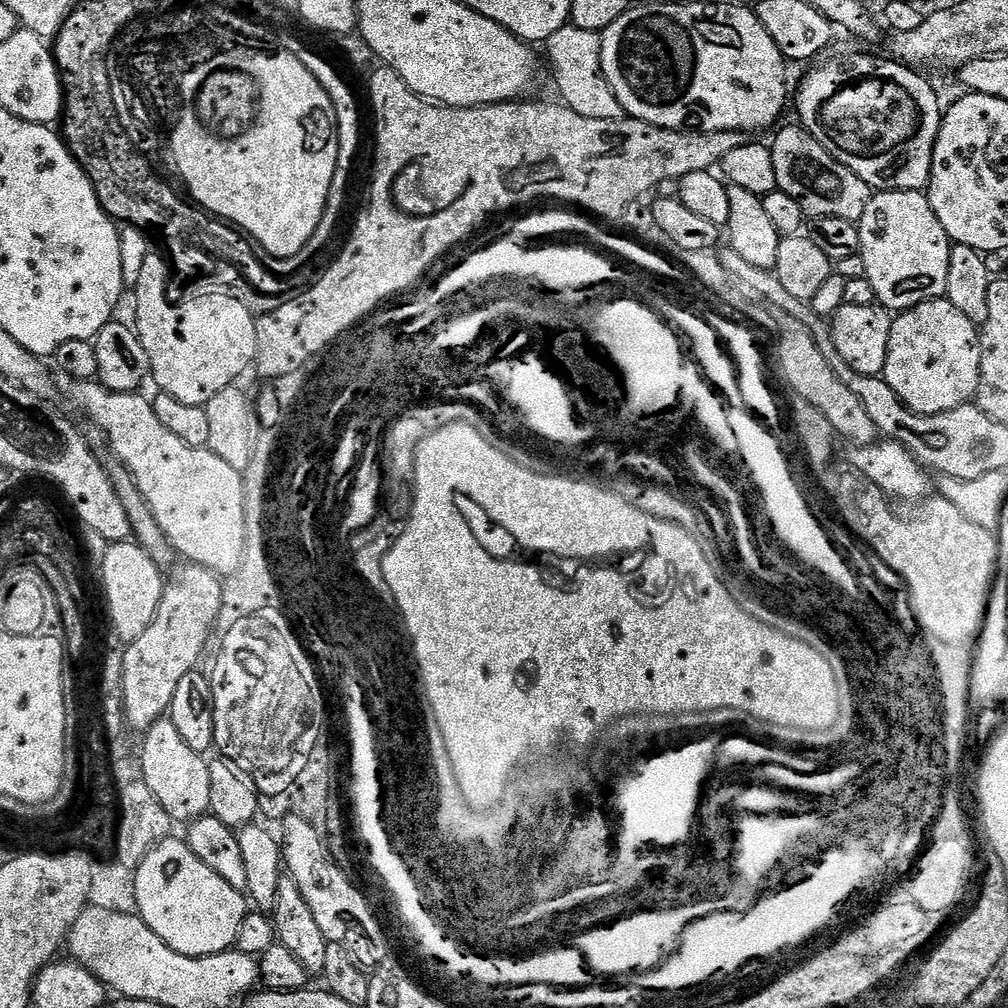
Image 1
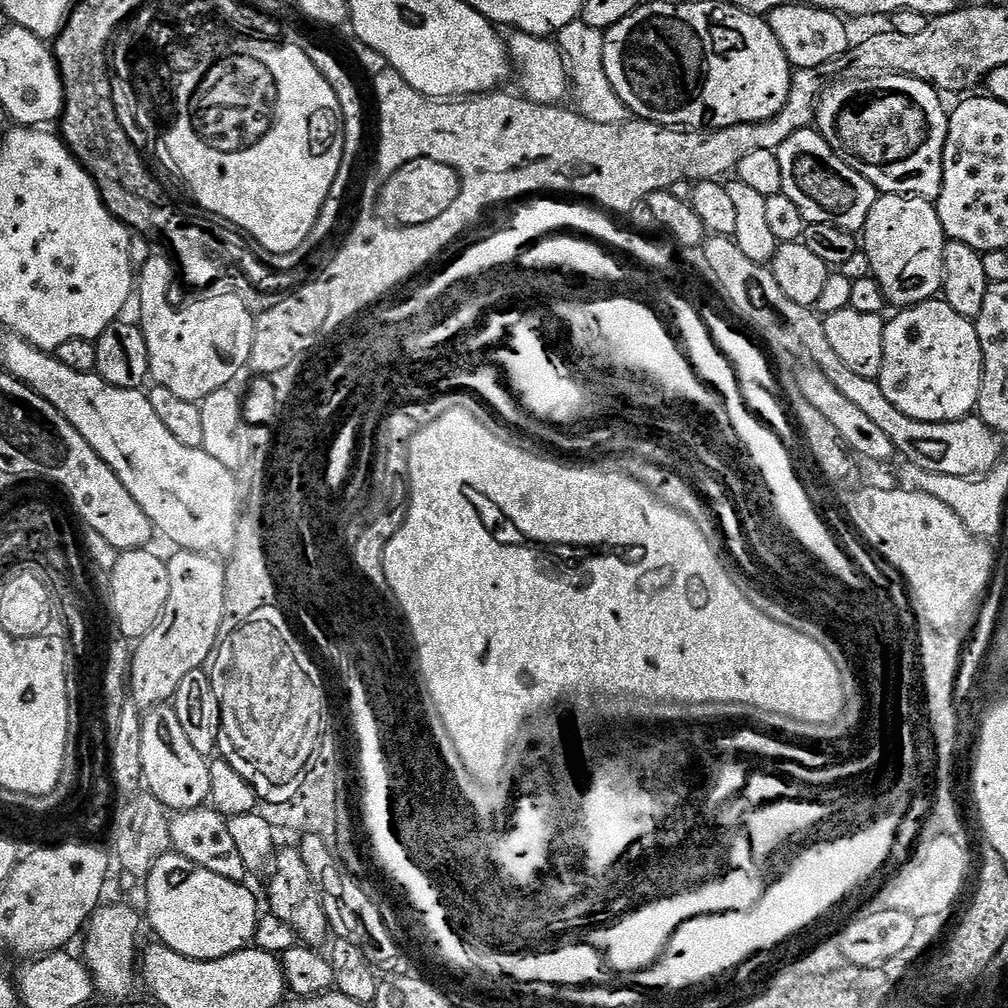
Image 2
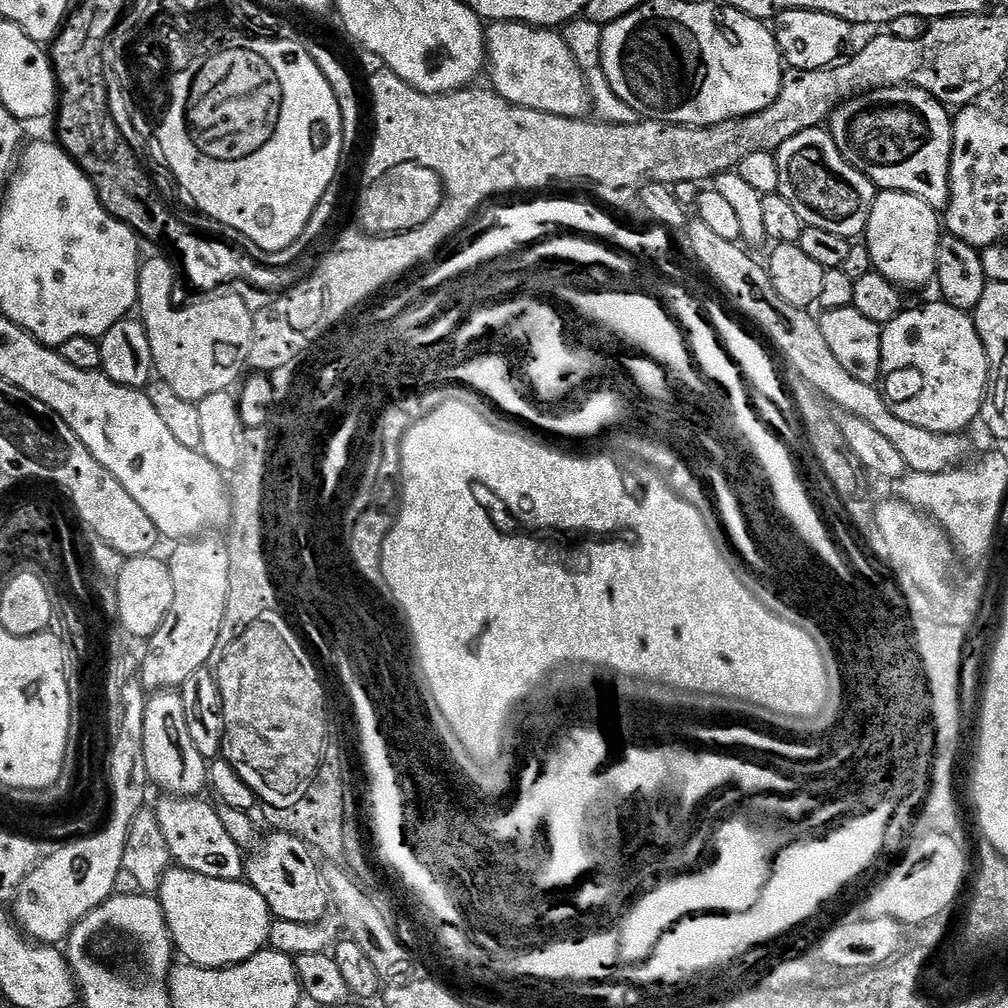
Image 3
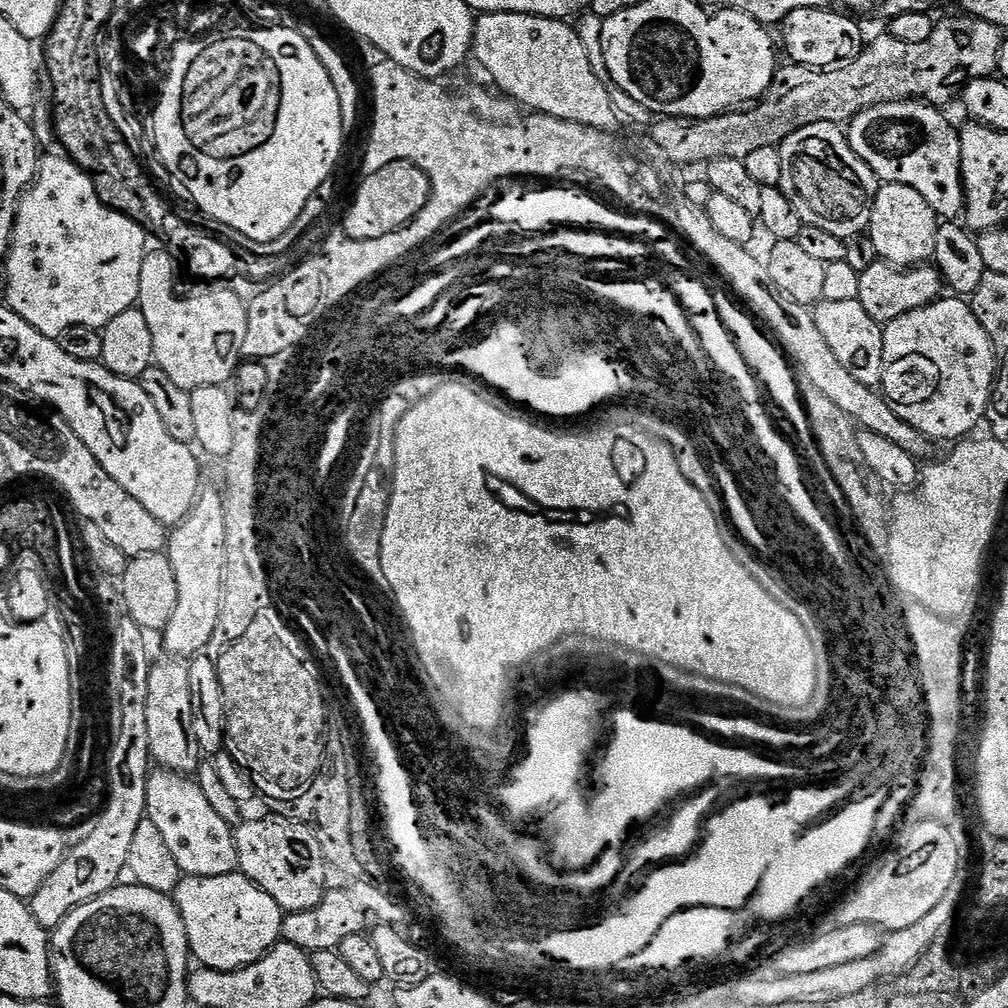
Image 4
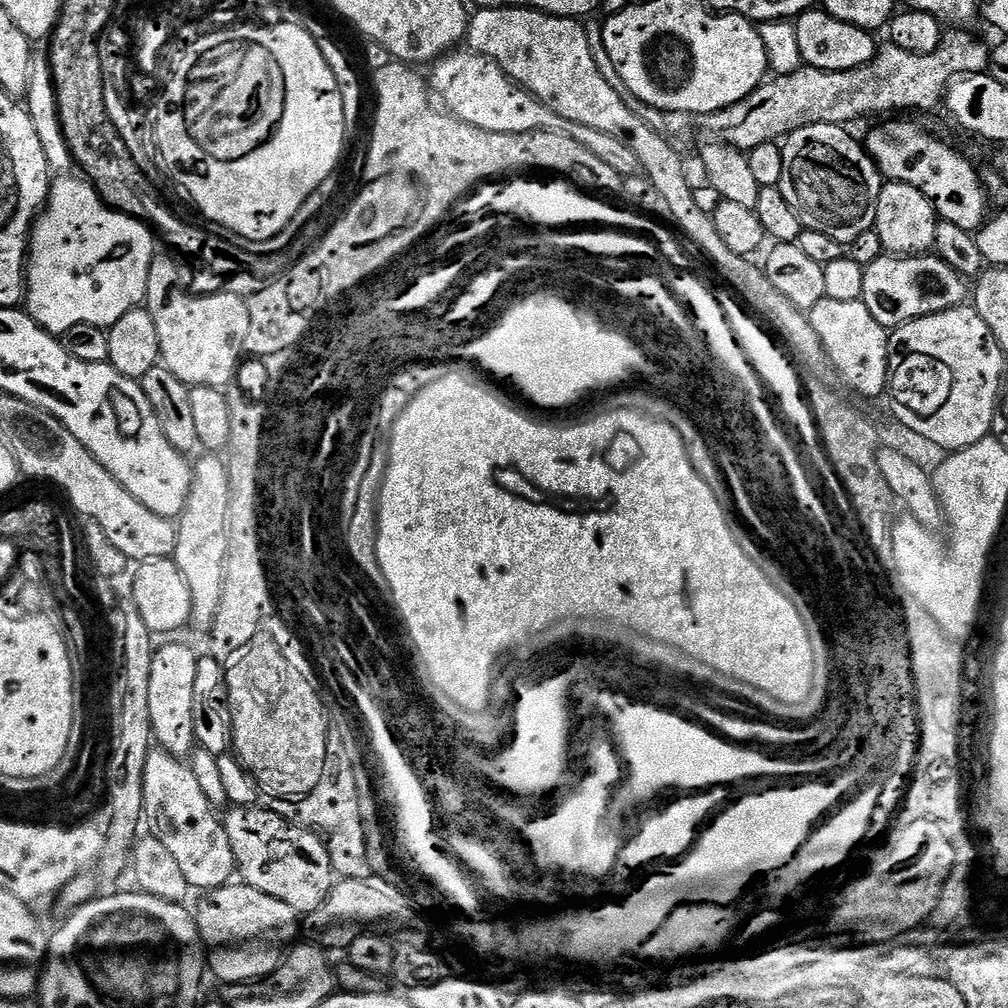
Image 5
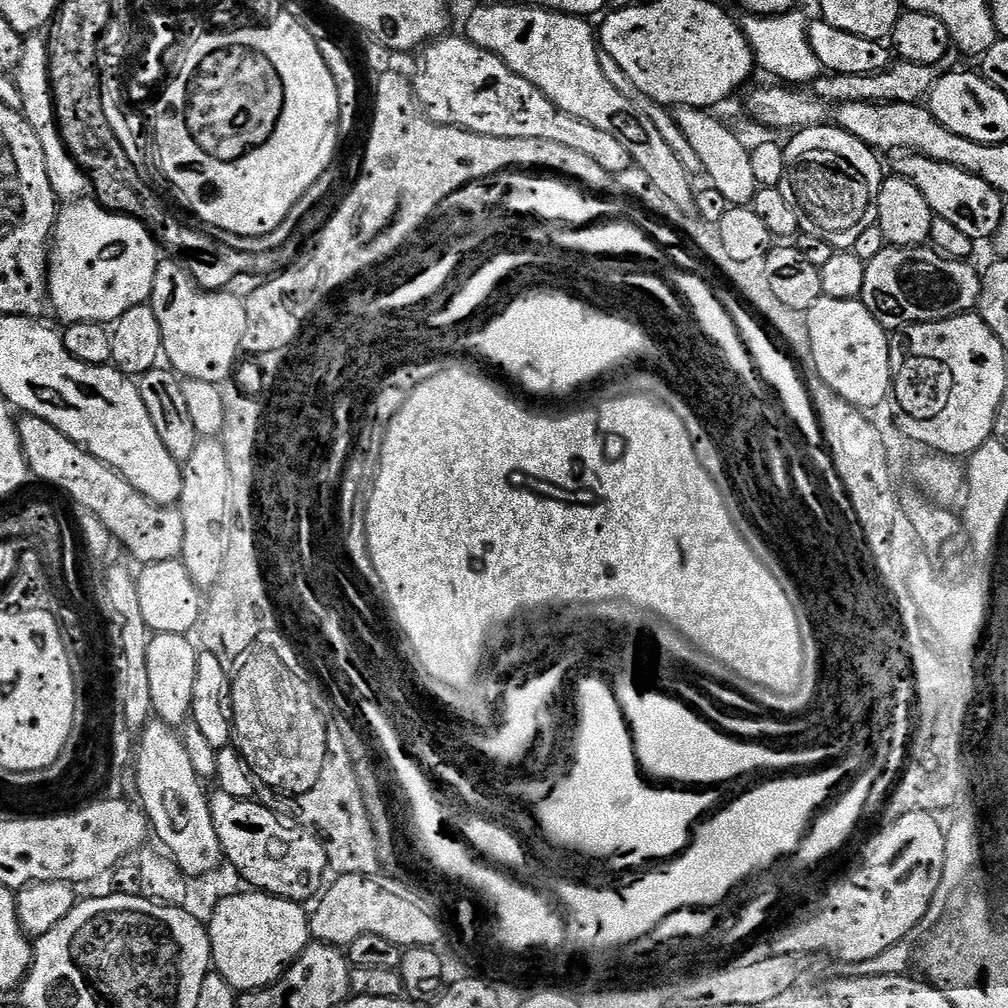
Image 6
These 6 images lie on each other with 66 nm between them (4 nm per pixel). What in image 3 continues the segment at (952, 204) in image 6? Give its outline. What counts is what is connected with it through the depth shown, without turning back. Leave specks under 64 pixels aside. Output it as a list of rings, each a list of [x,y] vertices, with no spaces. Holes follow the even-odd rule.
[[[893,84],[891,86],[881,86],[874,88],[870,92],[857,94],[844,101],[835,108],[830,117],[830,131],[834,142],[838,142],[838,150],[842,150],[842,154],[851,164],[858,170],[862,170],[862,174],[866,174],[872,179],[877,189],[886,192],[905,192],[906,194],[914,194],[918,198],[925,200],[931,208],[944,210],[949,203],[949,192],[951,190],[951,152],[952,152],[952,128],[953,117],[950,115],[949,109],[940,101],[935,100],[926,90],[914,88],[911,84]]]

